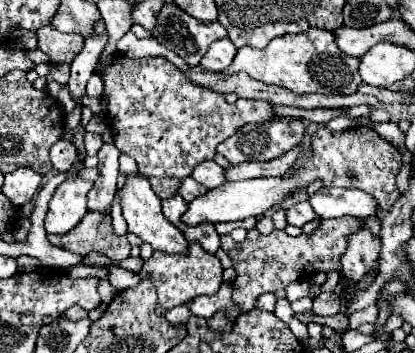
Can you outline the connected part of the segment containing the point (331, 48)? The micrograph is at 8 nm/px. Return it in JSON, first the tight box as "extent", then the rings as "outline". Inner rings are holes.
{"extent":[224,29,362,95],"outline":[[[312,29],[302,35],[276,37],[264,49],[254,49],[254,47],[238,49],[232,65],[224,71],[224,75],[234,75],[240,71],[246,71],[250,77],[254,77],[258,81],[286,87],[286,89],[294,91],[296,95],[304,95],[304,93],[354,95],[358,85],[362,83],[358,65],[360,65],[360,61],[356,57],[344,55],[338,49],[332,31]]]}

